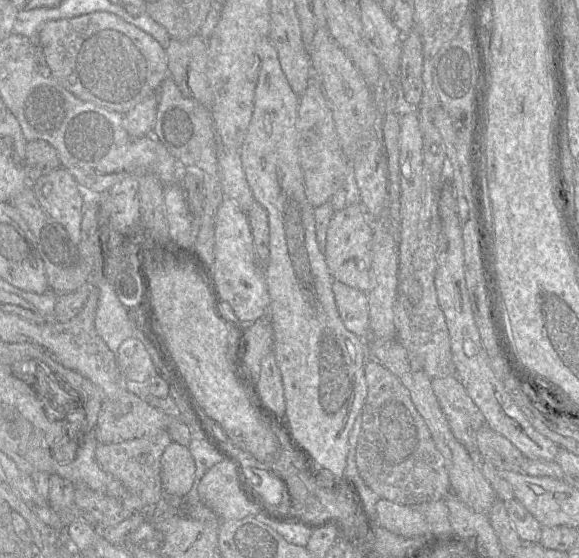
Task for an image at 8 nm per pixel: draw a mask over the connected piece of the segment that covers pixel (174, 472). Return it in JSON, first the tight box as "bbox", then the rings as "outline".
{"bbox":[160,442,195,498],"outline":[[[171,442],[160,458],[160,479],[164,495],[183,498],[192,488],[195,462],[188,447]]]}

